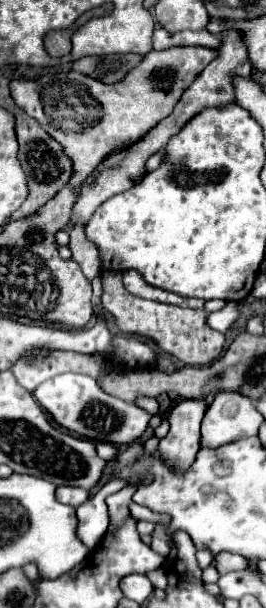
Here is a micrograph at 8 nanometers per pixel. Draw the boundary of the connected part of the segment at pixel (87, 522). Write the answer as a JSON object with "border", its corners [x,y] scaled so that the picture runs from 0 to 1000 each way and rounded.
{"border":[[[459,771],[444,785],[429,785],[414,794],[398,794],[353,817],[338,817],[316,831],[286,834],[286,850],[293,850],[293,883],[301,890],[353,906],[383,883],[406,873],[414,863],[414,847],[406,847],[406,831],[398,817],[451,808],[489,785],[489,771]]]}

